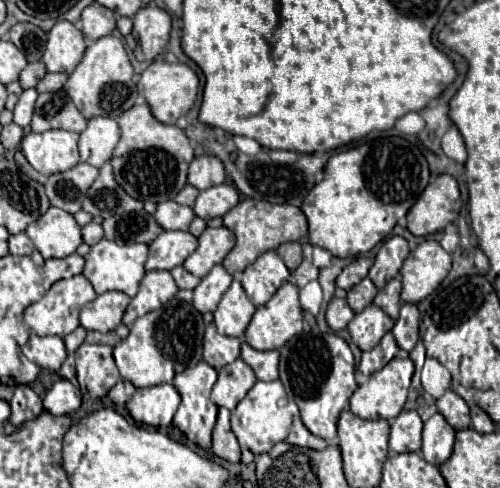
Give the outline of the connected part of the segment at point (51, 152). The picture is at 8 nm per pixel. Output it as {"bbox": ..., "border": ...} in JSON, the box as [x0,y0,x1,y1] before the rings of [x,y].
{"bbox":[21,130,79,176],"border":[[[47,130],[41,134],[27,132],[21,142],[21,152],[37,172],[51,176],[79,164],[77,140],[79,134],[69,130]]]}

